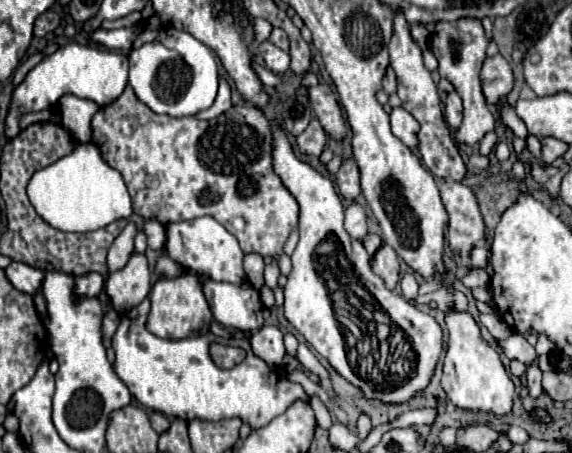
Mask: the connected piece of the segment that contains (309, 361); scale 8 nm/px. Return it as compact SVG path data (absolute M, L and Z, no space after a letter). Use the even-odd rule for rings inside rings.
M300 343L298 345L298 353L296 353L296 359L308 369L308 371L312 371L312 373L316 373L320 379L326 379L328 377L328 371L318 363L318 359L314 357L314 353L304 345L304 343Z

